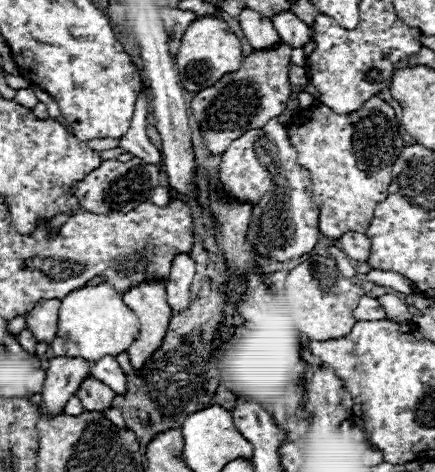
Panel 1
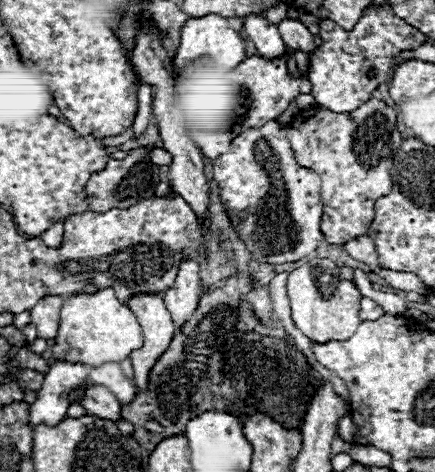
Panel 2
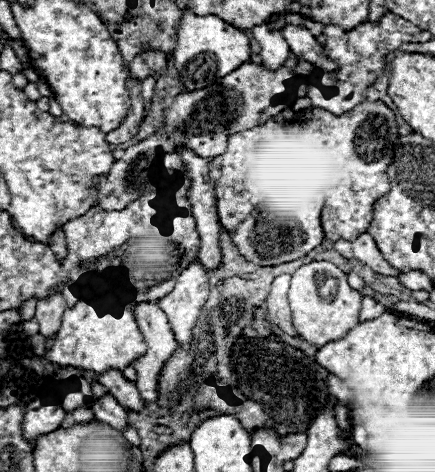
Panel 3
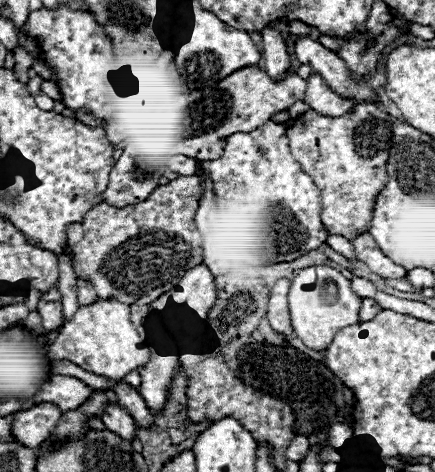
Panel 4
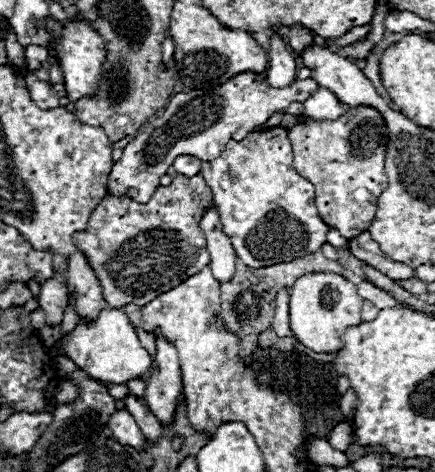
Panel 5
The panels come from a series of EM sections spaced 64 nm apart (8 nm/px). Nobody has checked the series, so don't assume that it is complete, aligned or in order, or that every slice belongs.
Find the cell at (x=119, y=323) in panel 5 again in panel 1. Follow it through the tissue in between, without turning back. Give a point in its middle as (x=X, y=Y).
(x=94, y=323)

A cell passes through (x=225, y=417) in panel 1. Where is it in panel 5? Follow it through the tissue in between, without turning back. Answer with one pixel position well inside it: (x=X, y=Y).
(x=231, y=465)

